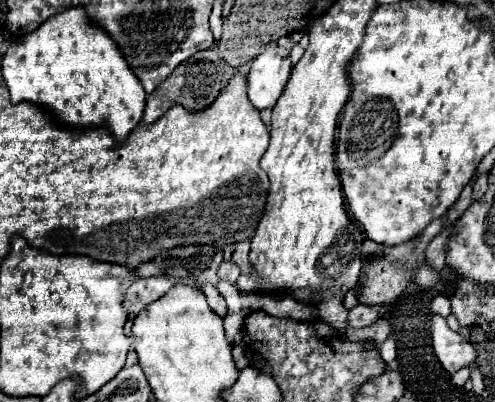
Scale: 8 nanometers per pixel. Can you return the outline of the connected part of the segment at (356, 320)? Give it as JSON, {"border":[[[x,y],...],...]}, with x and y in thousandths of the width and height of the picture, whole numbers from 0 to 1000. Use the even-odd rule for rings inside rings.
{"border":[[[723,756],[719,766],[711,766],[703,776],[703,806],[711,816],[735,816],[735,811],[747,811],[764,796],[764,776],[768,776],[768,761],[735,761],[735,756]]]}

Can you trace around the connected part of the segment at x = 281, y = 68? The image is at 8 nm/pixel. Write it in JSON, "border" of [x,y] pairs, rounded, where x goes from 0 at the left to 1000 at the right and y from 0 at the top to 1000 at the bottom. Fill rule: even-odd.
{"border":[[[566,114],[533,124],[509,154],[501,179],[501,244],[517,274],[533,274],[558,259],[582,204],[586,169],[586,129]]]}

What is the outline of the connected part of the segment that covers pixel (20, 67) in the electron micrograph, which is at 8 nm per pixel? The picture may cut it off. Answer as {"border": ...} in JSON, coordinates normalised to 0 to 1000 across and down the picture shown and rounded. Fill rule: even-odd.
{"border":[[[137,20],[117,40],[97,45],[73,80],[48,95],[32,95],[4,139],[4,184],[20,224],[24,259],[61,254],[89,264],[121,313],[133,318],[218,318],[230,348],[246,353],[283,308],[295,264],[295,229],[283,219],[283,199],[267,189],[255,149],[234,119],[230,100],[210,75],[182,60],[170,20]]]}

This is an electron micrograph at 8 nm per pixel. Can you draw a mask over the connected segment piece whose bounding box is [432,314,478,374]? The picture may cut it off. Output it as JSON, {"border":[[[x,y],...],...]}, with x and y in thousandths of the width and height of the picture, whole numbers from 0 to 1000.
{"border":[[[873,781],[873,851],[877,876],[901,925],[917,930],[929,915],[962,910],[966,876],[958,871],[958,861],[925,826],[913,826],[901,796],[885,781]]]}

